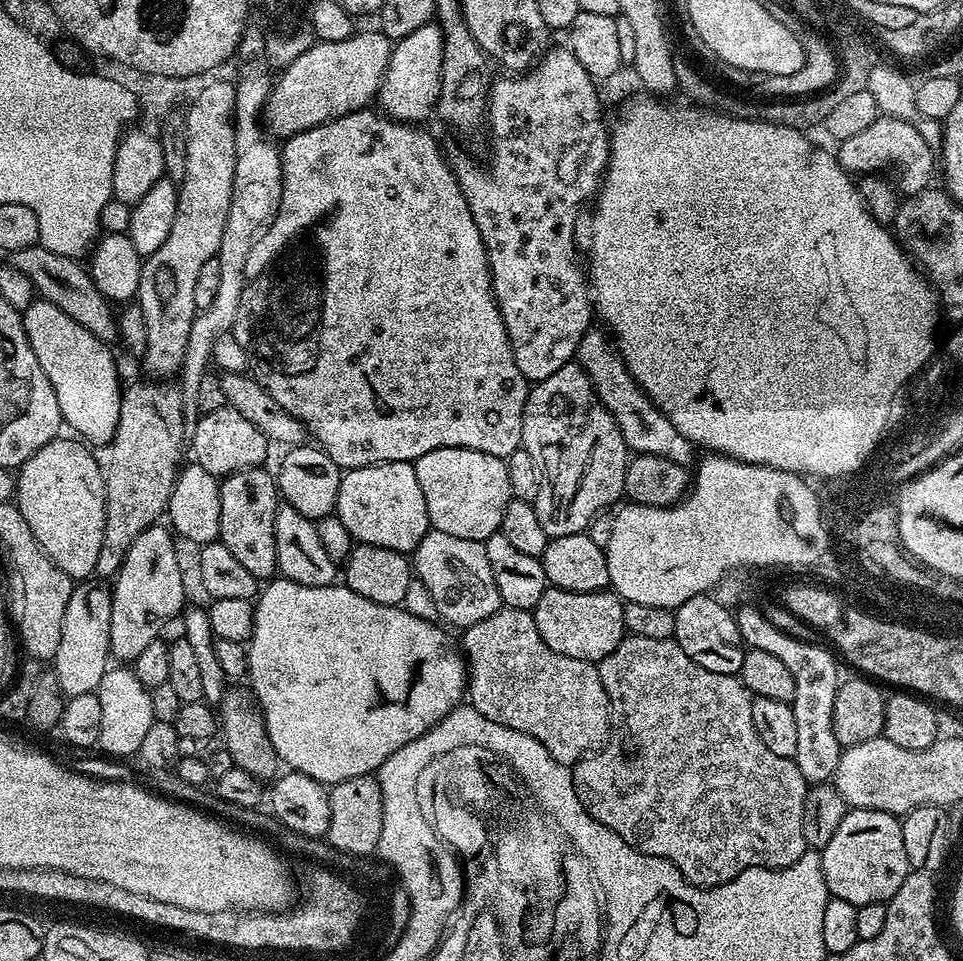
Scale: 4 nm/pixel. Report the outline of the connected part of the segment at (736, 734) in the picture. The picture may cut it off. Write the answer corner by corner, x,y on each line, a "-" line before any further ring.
625,635
623,642
605,660
599,661
598,667
610,709
608,739
599,750
585,756
583,760
577,760
571,769
578,802
582,802
584,809
595,820
614,830
614,834
618,834
622,842
634,846
634,850
670,862
697,888
717,888
719,884
730,882
747,868
785,868
798,862
798,858
809,851
806,838
802,834
802,810
810,786
802,778
802,770
798,770
793,757
774,754
774,750
770,750
770,746
762,742
754,726
752,696
741,680
736,676
714,674
714,670
698,666
698,662
694,662
694,658
690,658
690,654
686,654
686,650
682,650
675,639

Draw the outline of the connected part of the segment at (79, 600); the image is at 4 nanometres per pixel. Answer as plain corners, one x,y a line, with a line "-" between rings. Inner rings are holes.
80,582
73,587
70,602
66,602
66,614
62,618
62,642
58,642
54,671
65,697
96,692
104,675
105,680
109,675
112,593
103,583
92,583

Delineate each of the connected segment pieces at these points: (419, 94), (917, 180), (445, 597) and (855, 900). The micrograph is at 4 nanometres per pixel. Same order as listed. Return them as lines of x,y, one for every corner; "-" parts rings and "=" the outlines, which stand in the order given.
433,22
418,26
414,34
395,41
390,54
390,62
384,71
384,80
380,83
378,108
385,116
393,120
402,120
405,124
419,125
420,120
430,117
436,111
440,93
440,71
442,70
442,30
=
881,115
866,130
854,134
854,138
839,141
834,155
844,171
849,174
875,174
883,176
897,193
913,196
929,187
932,180
934,151
910,122
897,117
=
432,528
412,553
412,561
415,577
426,586
434,601
436,616
445,625
456,626
458,630
469,628
503,605
483,541
457,538
=
853,808
848,811
820,857
829,897
837,896
857,906
887,902
910,871
900,820
882,810

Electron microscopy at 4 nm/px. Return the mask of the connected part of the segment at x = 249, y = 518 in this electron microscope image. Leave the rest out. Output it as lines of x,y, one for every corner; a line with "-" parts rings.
257,466
255,468
247,468
246,470
238,470
234,474
223,477
220,480
220,497
222,498
222,522
220,523
220,539
219,543
226,546
226,550
230,550
230,554
234,554
234,558
238,558
238,562
241,563
246,570
250,570
250,574
254,574
257,581
264,582
269,578
275,577
277,575
278,569
276,566
276,547
274,546
274,518
276,517
276,509
281,507
282,500
278,495
278,489
276,487
276,477
270,471
267,472
267,467

